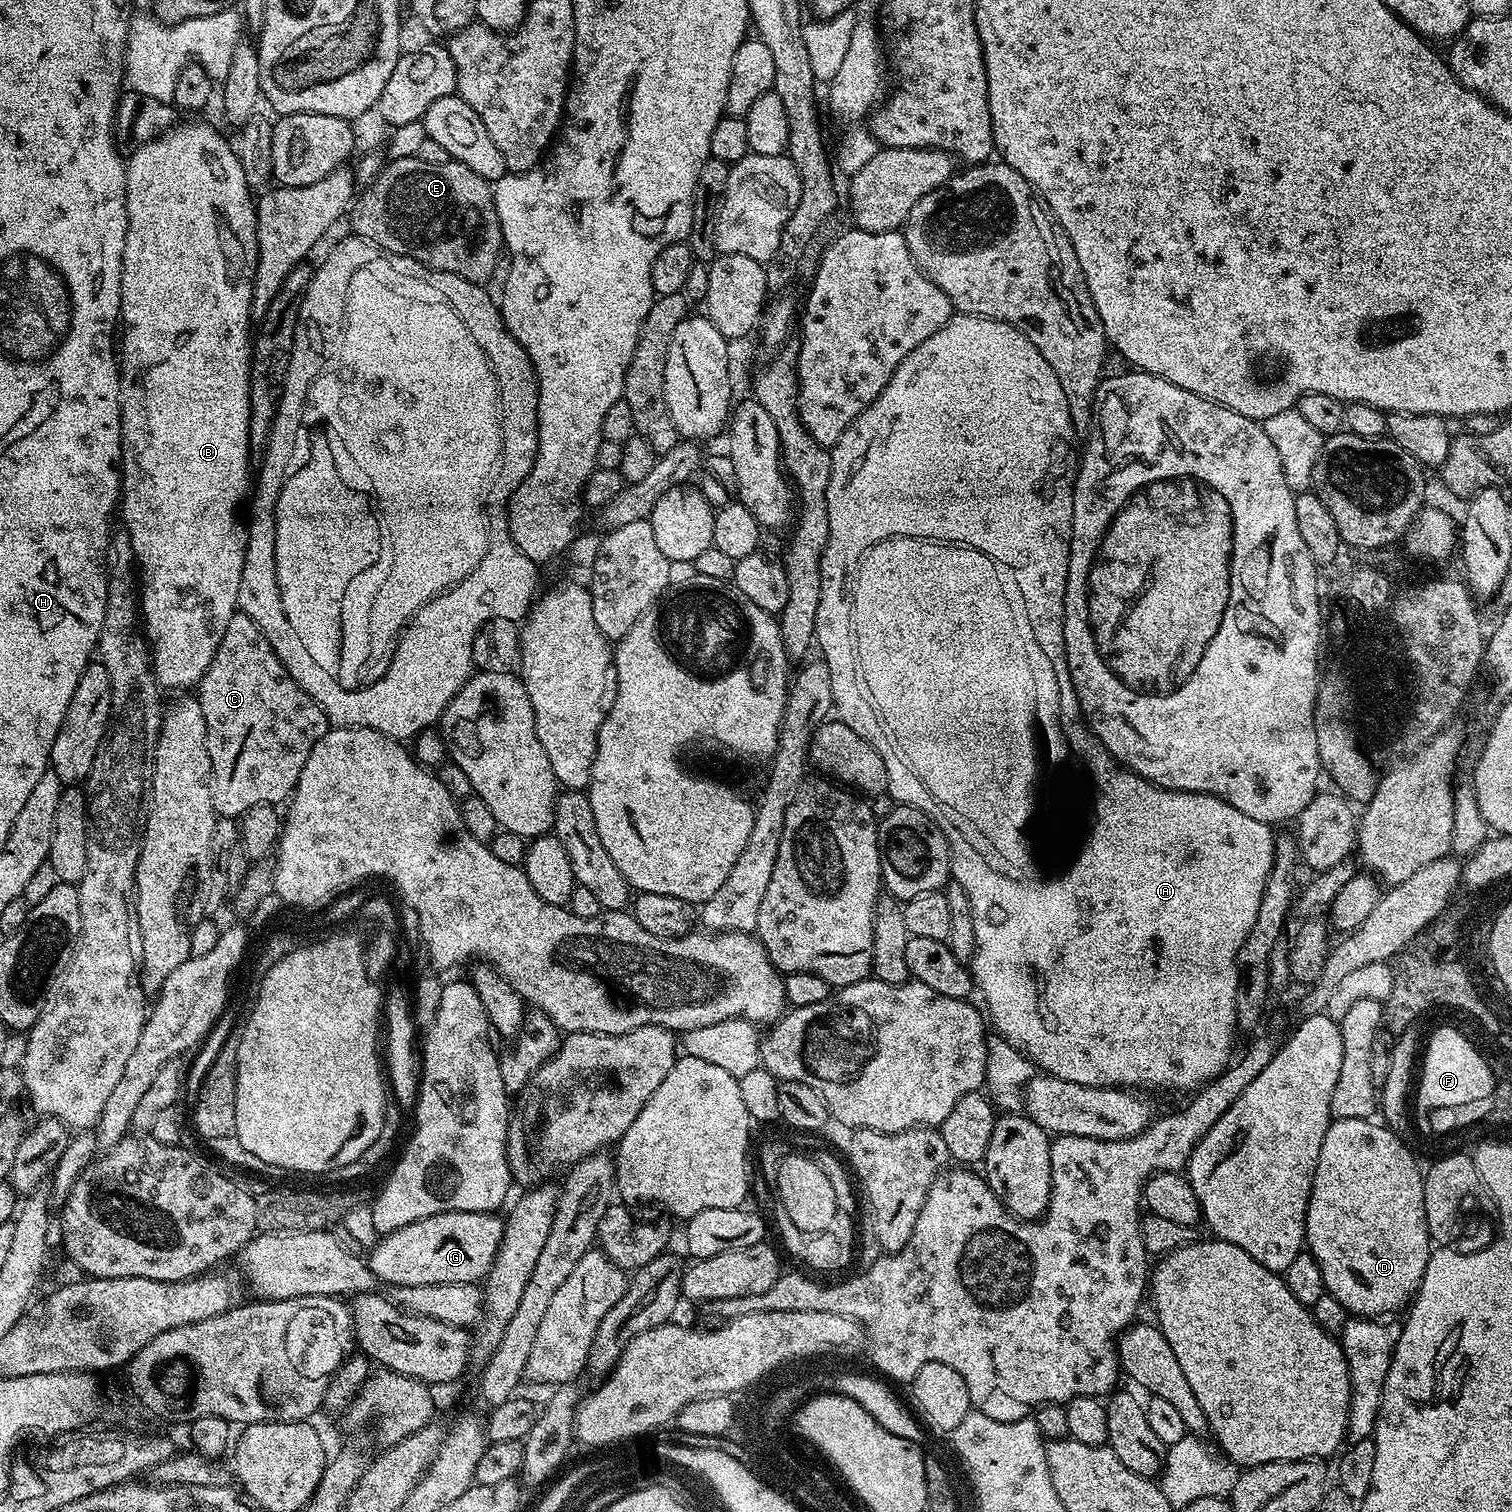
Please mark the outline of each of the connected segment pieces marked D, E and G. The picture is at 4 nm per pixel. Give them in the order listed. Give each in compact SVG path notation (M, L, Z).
M1346 1118L1345 1120L1333 1119L1326 1130L1326 1138L1322 1142L1322 1150L1318 1154L1318 1166L1314 1170L1314 1182L1310 1202L1304 1219L1304 1239L1307 1251L1317 1260L1322 1272L1322 1282L1327 1295L1338 1298L1342 1306L1356 1318L1384 1318L1387 1312L1396 1312L1407 1309L1410 1301L1415 1297L1422 1282L1422 1274L1426 1274L1426 1262L1434 1251L1434 1245L1428 1227L1426 1226L1426 1206L1424 1205L1424 1172L1422 1164L1416 1161L1416 1156L1411 1147L1401 1137L1397 1136L1383 1123L1378 1124L1371 1119L1359 1120L1358 1118Z
M417 156L404 157L401 160L393 159L391 162L385 163L383 165L380 175L377 176L375 180L371 181L371 183L369 183L365 188L368 189L366 189L365 192L363 189L363 191L361 191L359 195L355 197L354 203L351 205L350 208L350 217L352 216L351 231L355 233L355 235L359 236L361 240L366 240L368 241L368 243L376 245L377 248L384 249L384 251L386 252L393 252L394 254L398 254L399 256L408 256L411 258L411 260L416 261L417 265L423 266L425 269L434 272L449 272L450 274L458 274L462 278L466 278L470 282L474 282L475 284L484 284L485 282L488 282L488 279L490 279L492 275L495 274L496 263L499 262L500 256L502 260L502 253L505 251L505 247L504 247L504 235L502 234L502 226L500 225L500 219L498 218L498 210L496 209L496 197L494 195L494 188L493 185L489 183L489 181L485 180L478 174L474 173L472 170L470 170L470 167L468 167L466 164L463 164L462 161L453 160L450 158L442 166L430 166L430 162L422 162L421 160L419 160Z
M443 1212L383 1233L366 1259L381 1285L475 1284L488 1275L503 1237L504 1222L496 1212Z

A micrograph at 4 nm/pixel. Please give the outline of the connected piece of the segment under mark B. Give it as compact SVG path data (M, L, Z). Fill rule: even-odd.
M180 122L180 123L177 123L177 124L176 124L176 125L175 125L175 126L173 126L173 127L171 127L171 128L169 128L169 129L168 129L168 131L166 131L166 132L163 132L163 133L161 133L161 134L160 134L160 135L157 135L157 136L156 136L156 137L155 137L155 139L152 139L152 140L148 140L148 141L146 141L146 142L145 142L145 143L144 143L144 144L142 144L142 145L140 145L140 146L139 146L139 147L137 147L137 148L136 148L136 149L135 149L135 151L133 151L133 152L132 152L132 153L134 153L134 154L133 154L133 156L132 156L132 157L131 157L131 156L130 156L130 155L129 155L129 156L128 156L128 157L127 157L127 160L126 160L126 214L127 214L127 215L128 215L128 225L127 225L127 226L126 226L126 242L125 242L125 243L124 243L124 249L123 249L123 250L122 250L122 278L121 278L121 279L120 279L120 319L121 319L121 321L122 321L122 335L121 335L121 336L120 336L120 337L119 337L119 340L118 340L118 363L119 363L119 365L120 365L120 421L121 421L121 422L122 422L122 438L121 438L121 439L120 439L120 459L121 459L121 461L122 461L122 483L121 483L121 485L120 485L120 499L119 499L119 501L118 501L118 512L119 512L119 515L121 515L121 514L122 514L122 515L124 515L124 528L125 528L125 529L124 529L124 528L123 528L123 531L124 531L124 532L125 532L125 533L126 533L126 535L127 535L127 537L128 537L128 541L129 541L129 542L130 542L130 543L131 543L131 544L132 544L132 554L133 554L133 557L134 557L134 560L135 560L135 563L136 563L136 564L137 564L137 565L138 565L138 576L139 576L139 579L140 579L140 580L141 580L141 581L142 581L142 595L141 595L141 596L140 596L140 597L139 597L139 600L138 600L138 611L139 611L139 613L140 613L140 615L141 615L141 617L142 617L142 631L143 631L143 633L144 633L144 635L145 635L145 637L146 637L146 639L147 639L147 642L148 642L148 647L149 647L149 649L150 649L150 655L151 655L151 657L152 657L152 672L153 672L153 674L155 674L155 675L156 675L156 682L157 682L157 684L159 684L159 685L160 685L160 687L161 687L161 689L164 689L164 690L168 690L168 688L184 688L184 689L180 689L180 690L188 690L188 689L191 689L191 688L188 688L188 687L190 687L190 686L191 686L191 684L192 684L192 687L193 687L193 686L196 686L196 685L199 685L199 682L200 682L200 679L202 679L202 678L203 678L203 677L204 677L204 671L206 671L206 669L207 669L207 668L208 668L208 667L209 667L209 666L210 666L210 662L211 662L211 661L212 661L212 659L213 659L213 658L214 658L214 654L215 654L215 653L216 653L216 651L217 651L217 650L218 650L218 646L219 646L219 645L220 645L220 643L221 643L221 642L222 642L222 634L226 634L226 626L230 626L230 618L231 618L231 617L232 617L232 616L235 616L235 615L237 615L237 612L238 612L238 609L237 609L237 606L236 606L236 603L237 603L237 602L238 602L238 581L240 581L240 580L241 580L241 579L242 579L242 558L246 558L246 538L247 538L247 537L248 537L248 530L247 530L247 527L246 527L246 524L245 524L245 521L244 521L244 520L243 520L243 519L242 519L242 516L241 516L241 520L240 520L240 503L242 503L242 502L243 502L243 500L244 500L244 503L245 503L245 500L246 500L246 497L247 497L247 496L248 496L248 495L249 495L249 492L250 492L250 472L249 472L249 476L248 476L248 459L250 459L250 453L249 453L249 451L248 451L248 435L249 435L249 434L250 434L250 366L251 366L251 365L252 365L252 342L253 342L253 339L254 339L254 324L253 324L253 320L254 320L254 317L253 317L253 315L252 315L252 310L251 310L251 292L252 292L252 279L253 279L253 278L254 278L254 272L255 272L255 262L256 262L256 255L257 255L257 254L258 254L258 238L257 238L257 237L256 237L256 205L257 205L257 201L256 201L256 200L255 200L255 199L254 199L254 196L253 196L253 193L252 193L252 192L251 192L251 191L250 191L250 189L249 189L249 187L248 187L248 184L247 184L247 180L246 180L246 175L245 175L245 174L243 174L243 168L242 168L242 162L241 162L241 161L240 161L240 157L239 157L239 155L238 155L238 152L237 152L237 149L236 149L236 148L235 148L235 147L233 147L233 146L232 146L232 148L231 148L231 146L230 146L230 145L228 145L228 140L227 140L227 138L226 138L226 137L224 137L224 136L223 136L223 134L222 134L222 133L220 133L220 132L215 132L215 130L214 130L214 129L212 129L212 128L211 128L211 126L210 126L210 125L208 125L208 124L181 124L181 122Z

